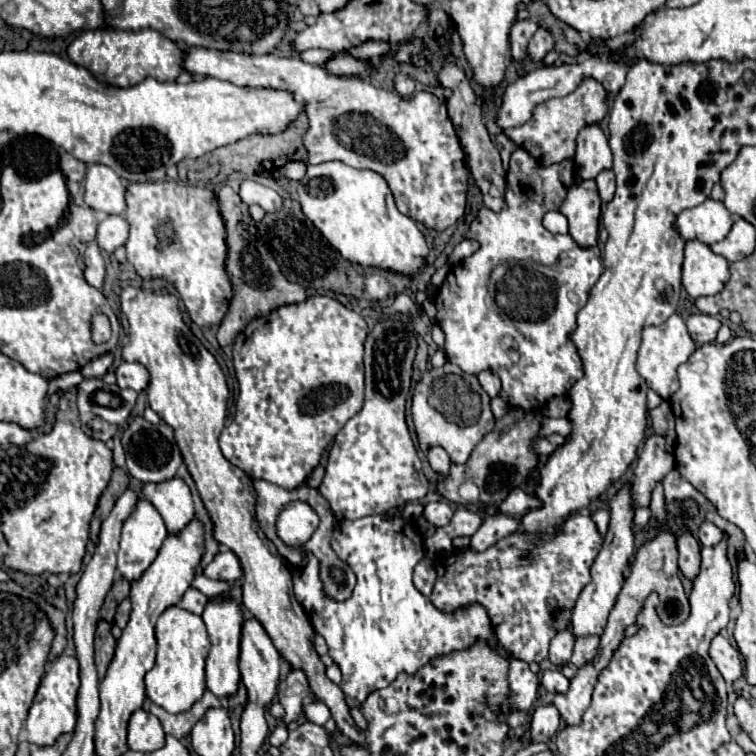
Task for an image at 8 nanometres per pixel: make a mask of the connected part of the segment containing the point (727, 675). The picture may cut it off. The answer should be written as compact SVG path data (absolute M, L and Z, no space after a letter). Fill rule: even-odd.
M716 635L716 637L712 639L712 643L710 643L710 657L714 659L716 667L720 669L722 677L726 679L728 685L742 675L740 653L730 645L730 641L728 641L726 637Z

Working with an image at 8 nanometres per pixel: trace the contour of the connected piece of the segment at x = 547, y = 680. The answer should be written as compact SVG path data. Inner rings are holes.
M560 669L544 671L542 687L544 687L548 693L566 693L566 691L568 691L568 687L570 687L570 681L562 675L562 671L560 671Z

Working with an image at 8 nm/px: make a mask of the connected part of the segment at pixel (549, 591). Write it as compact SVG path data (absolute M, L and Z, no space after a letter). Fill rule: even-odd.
M574 513L564 523L564 529L558 535L508 535L500 539L494 547L486 549L484 553L476 553L472 549L464 549L458 553L448 555L446 559L436 563L438 579L434 585L434 591L430 595L432 603L442 611L452 611L456 605L468 605L472 601L480 601L490 615L494 633L500 641L500 645L516 659L526 663L542 663L548 657L548 645L550 639L556 635L552 629L554 617L564 607L574 607L576 597L582 593L584 585L590 581L590 567L594 559L598 557L602 549L604 537L598 533L596 523L590 515ZM532 553L532 559L526 559L526 555Z

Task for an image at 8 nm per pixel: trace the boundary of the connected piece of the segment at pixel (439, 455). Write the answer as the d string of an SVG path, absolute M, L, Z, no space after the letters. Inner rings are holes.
M430 447L428 451L426 451L426 455L428 455L428 461L430 461L430 465L432 465L432 469L436 471L436 473L440 473L440 475L444 475L444 473L448 473L448 467L450 467L450 457L448 457L448 453L442 449L442 447Z

